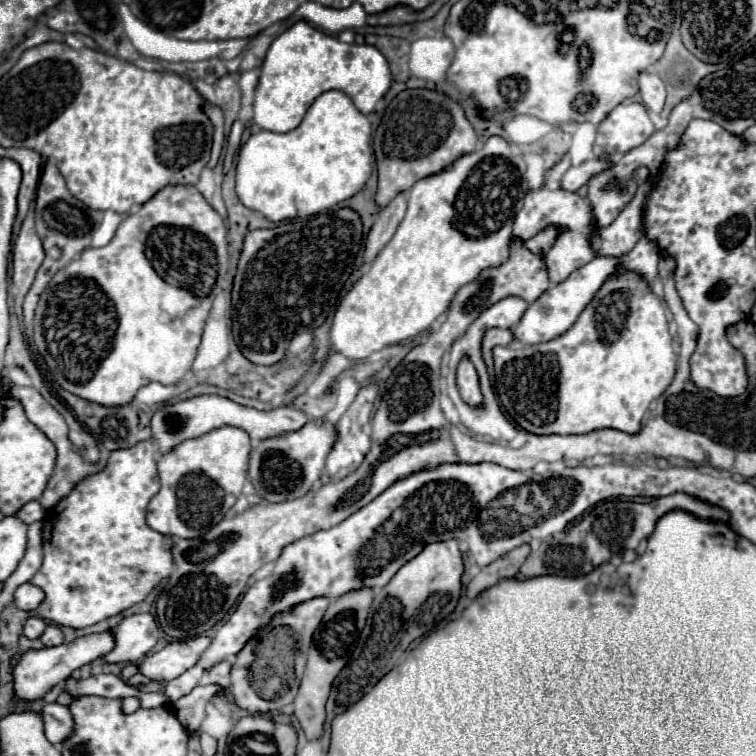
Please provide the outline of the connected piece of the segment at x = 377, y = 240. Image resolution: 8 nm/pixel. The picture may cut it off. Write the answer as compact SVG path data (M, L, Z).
M399 192L385 208L381 208L369 236L367 236L367 244L365 244L365 254L363 254L363 260L365 262L371 262L379 250L393 238L399 222L403 220L407 212L407 198L405 198L405 192Z

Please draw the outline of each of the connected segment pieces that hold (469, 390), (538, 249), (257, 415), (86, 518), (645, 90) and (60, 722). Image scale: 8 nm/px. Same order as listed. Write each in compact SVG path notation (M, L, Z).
M463 358L459 368L457 368L457 386L459 386L459 392L461 392L461 396L467 404L471 404L471 406L481 406L483 404L477 372L467 358Z
M547 226L547 228L543 228L539 234L535 234L533 238L529 238L529 240L525 242L525 246L527 246L533 254L545 256L547 250L553 246L553 242L555 242L555 238L557 238L559 232L561 232L559 226Z
M199 394L175 404L165 404L163 408L159 408L153 418L151 418L151 438L159 444L159 452L167 454L171 452L175 446L179 446L181 442L189 440L189 438L197 438L207 434L209 430L221 428L221 426L235 426L245 430L251 438L271 438L275 434L285 434L287 430L299 430L299 426L303 426L303 422L307 422L305 414L301 410L295 410L291 406L281 406L281 408L273 408L273 410L255 410L255 408L247 408L241 406L229 398L223 398L219 394Z
M143 440L143 442L137 442L135 446L131 448L119 448L119 450L113 450L109 454L109 460L107 460L107 466L97 472L97 474L89 474L85 476L71 492L67 498L63 498L59 504L55 504L51 510L45 512L45 518L43 518L43 564L41 568L37 570L37 574L31 578L31 584L39 586L43 592L45 592L45 598L43 602L39 604L39 608L35 610L37 616L57 624L57 626L69 626L69 628L85 628L85 626L91 626L95 622L101 622L109 616L117 616L119 612L131 608L133 604L145 600L145 596L163 580L171 574L173 566L171 566L171 546L173 546L173 538L165 536L165 534L159 534L157 530L151 530L145 522L145 514L147 514L147 504L151 500L151 496L155 496L159 492L159 476L157 476L157 460L155 460L155 450L153 450L153 444L151 440Z
M651 72L639 74L639 94L643 98L643 104L647 110L659 114L665 104L665 82L661 76Z
M45 704L41 710L45 724L45 736L51 744L61 744L63 738L71 736L71 712L61 704Z

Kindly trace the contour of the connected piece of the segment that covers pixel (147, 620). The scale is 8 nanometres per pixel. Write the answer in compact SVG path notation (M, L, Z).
M151 614L125 616L117 626L111 628L115 648L103 656L105 662L137 662L141 660L163 634Z

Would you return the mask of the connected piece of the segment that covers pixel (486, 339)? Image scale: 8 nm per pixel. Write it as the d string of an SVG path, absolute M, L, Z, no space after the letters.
M487 330L481 342L481 350L483 350L483 360L487 364L487 370L493 376L493 358L491 358L491 350L493 346L507 346L513 340L511 330Z

